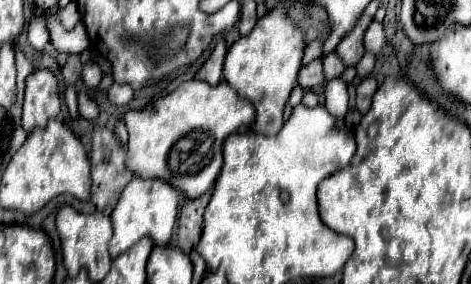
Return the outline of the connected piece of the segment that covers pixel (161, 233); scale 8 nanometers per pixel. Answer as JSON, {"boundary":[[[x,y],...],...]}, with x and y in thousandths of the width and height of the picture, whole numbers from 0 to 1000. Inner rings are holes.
{"boundary":[[[285,623],[268,651],[246,736],[238,743],[242,835],[229,856],[238,912],[251,905],[255,891],[263,891],[268,877],[276,877],[301,835],[318,835],[327,849],[327,863],[352,870],[365,842],[369,785],[378,764],[378,715],[382,715],[382,680],[361,644],[352,644],[352,637],[306,637],[301,623]]]}

